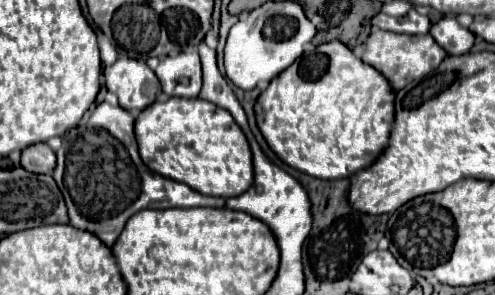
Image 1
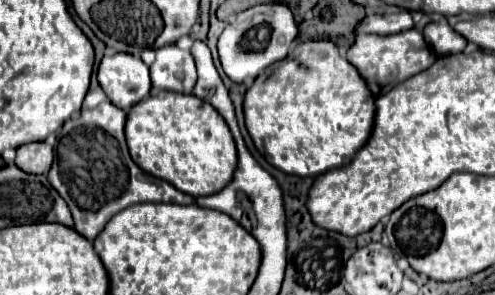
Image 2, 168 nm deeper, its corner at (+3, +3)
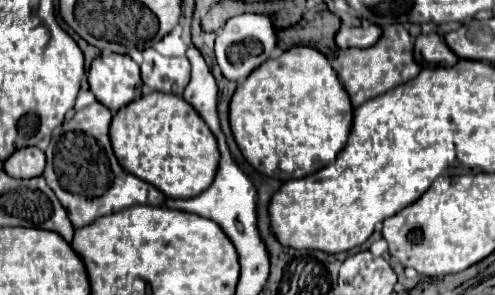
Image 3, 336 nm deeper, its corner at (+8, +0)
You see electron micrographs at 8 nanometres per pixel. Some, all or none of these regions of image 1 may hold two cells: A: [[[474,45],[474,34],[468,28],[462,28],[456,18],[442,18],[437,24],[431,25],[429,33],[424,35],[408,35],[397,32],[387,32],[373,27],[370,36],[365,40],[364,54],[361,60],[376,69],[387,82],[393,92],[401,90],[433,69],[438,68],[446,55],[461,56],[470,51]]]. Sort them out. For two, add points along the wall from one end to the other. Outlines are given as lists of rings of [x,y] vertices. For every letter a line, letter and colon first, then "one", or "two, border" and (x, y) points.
A: two, border (429, 32), (431, 37), (447, 54)

